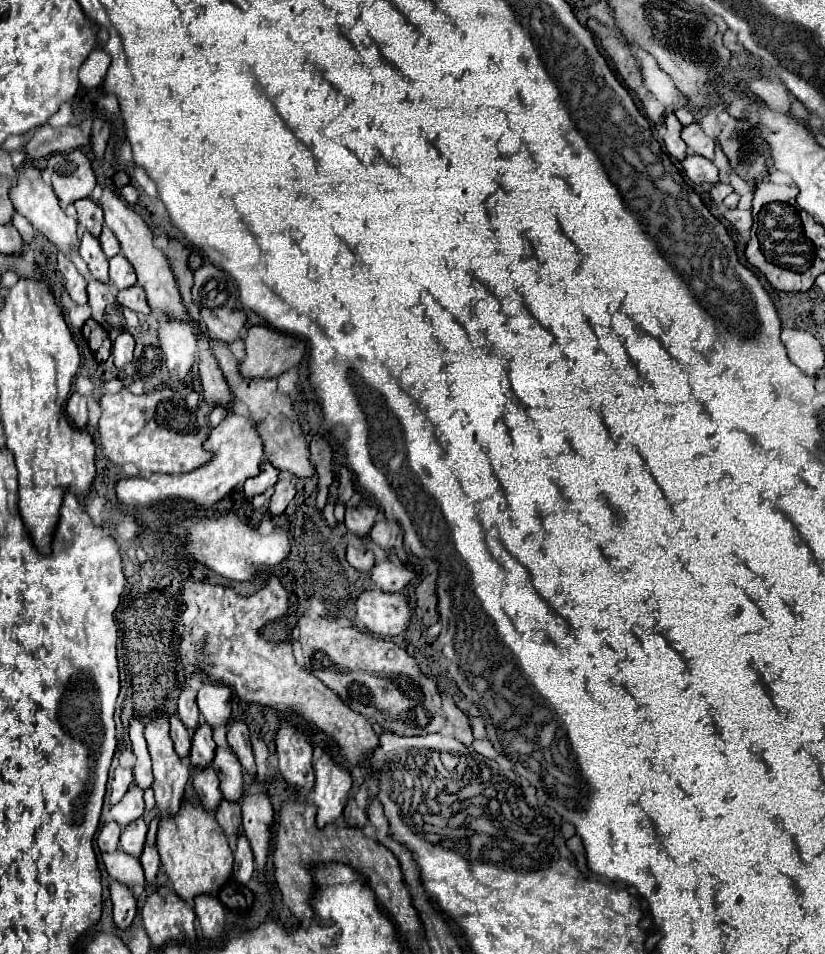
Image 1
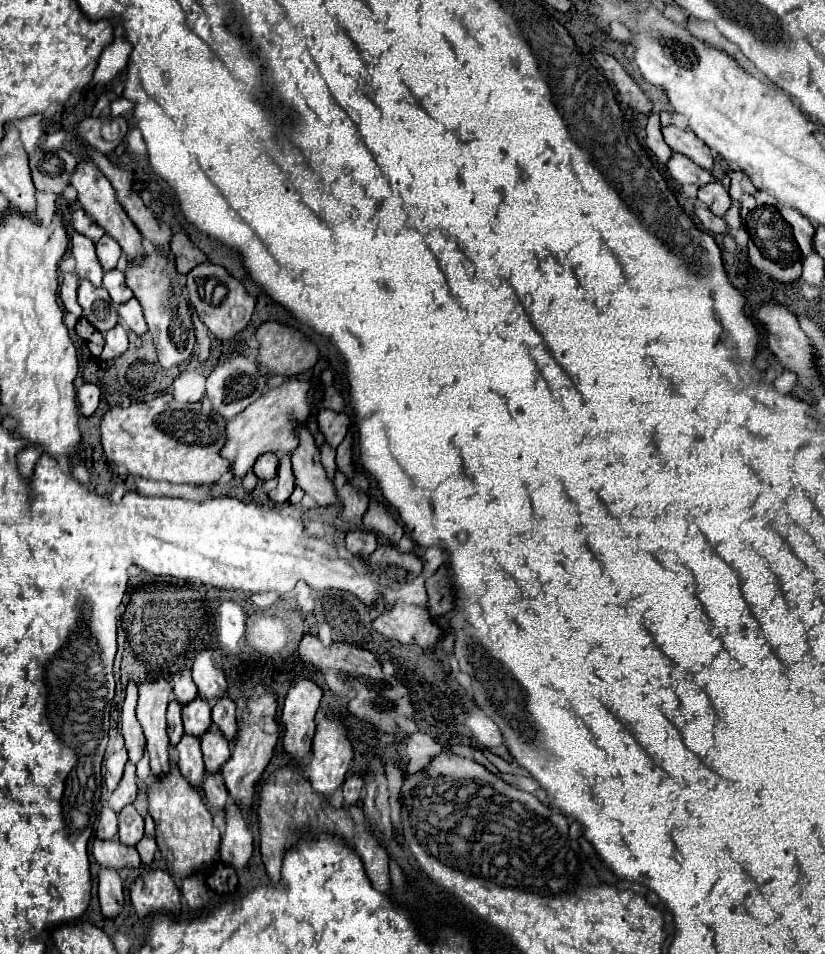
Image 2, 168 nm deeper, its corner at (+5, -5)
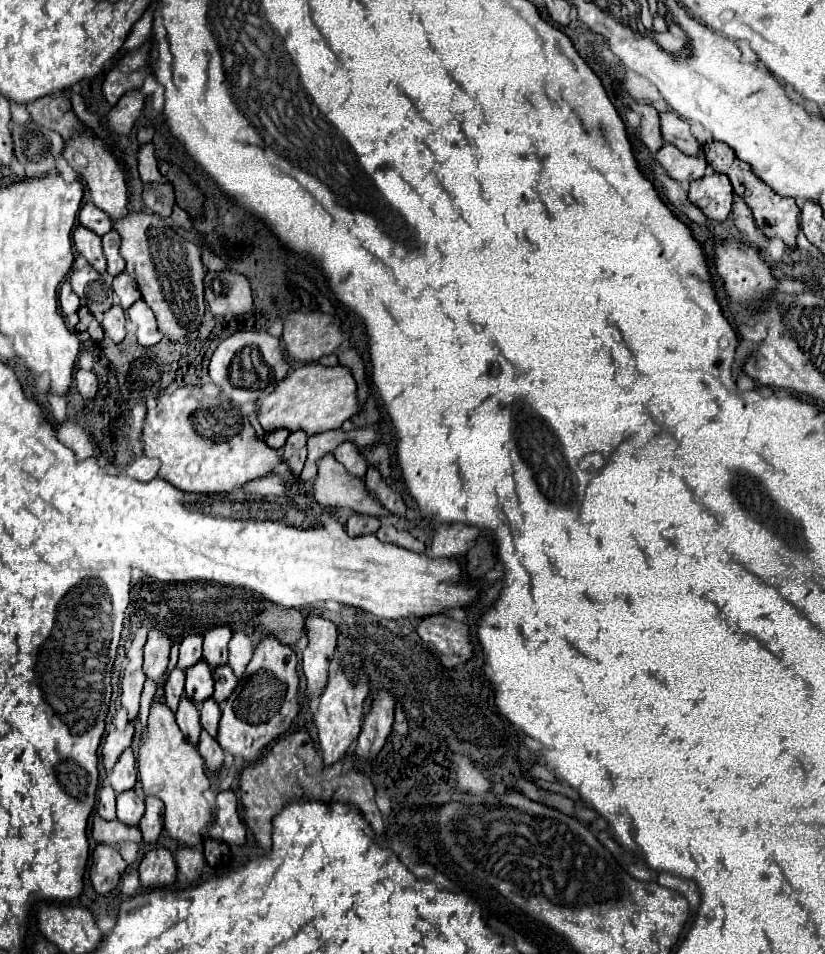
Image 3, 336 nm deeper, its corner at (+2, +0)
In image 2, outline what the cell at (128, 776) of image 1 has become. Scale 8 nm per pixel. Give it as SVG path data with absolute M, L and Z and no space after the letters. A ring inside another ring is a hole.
M125 747L107 757L107 761L105 761L105 785L109 791L113 791L117 787L117 783L121 781L125 763L127 763L127 749Z

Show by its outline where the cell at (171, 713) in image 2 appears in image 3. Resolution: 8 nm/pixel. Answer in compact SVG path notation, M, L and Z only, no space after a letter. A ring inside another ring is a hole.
M174 668L166 680L166 694L164 694L164 702L166 706L176 712L178 704L180 704L180 698L184 696L184 672Z

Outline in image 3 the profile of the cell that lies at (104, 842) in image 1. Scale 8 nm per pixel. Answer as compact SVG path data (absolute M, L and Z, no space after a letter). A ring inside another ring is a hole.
M104 786L100 790L100 796L98 796L98 808L96 808L98 816L102 816L104 820L112 820L116 818L116 794L110 786Z

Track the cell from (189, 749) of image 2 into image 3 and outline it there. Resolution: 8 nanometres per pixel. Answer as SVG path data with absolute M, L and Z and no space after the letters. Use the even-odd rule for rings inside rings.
M186 696L180 700L178 712L176 712L176 722L178 722L182 734L186 736L186 740L190 740L190 744L198 746L200 732L202 732L202 724L200 724L200 716L198 716L198 706L192 704L192 700L188 700Z

